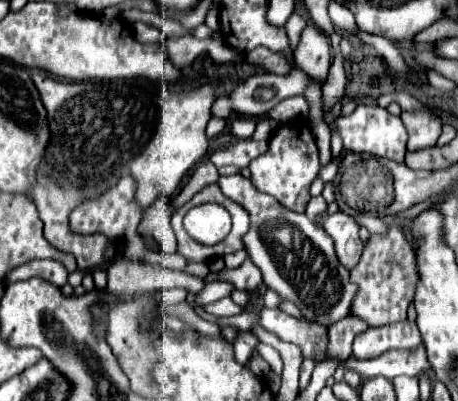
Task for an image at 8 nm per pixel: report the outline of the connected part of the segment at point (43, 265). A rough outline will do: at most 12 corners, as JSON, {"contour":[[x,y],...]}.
{"contour":[[31,260],[9,270],[5,284],[43,278],[59,288],[67,270],[57,260]]}

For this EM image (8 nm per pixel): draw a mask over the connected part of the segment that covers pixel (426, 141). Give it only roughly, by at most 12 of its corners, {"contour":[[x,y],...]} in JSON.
{"contour":[[403,112],[407,150],[435,146],[441,118],[429,112]]}

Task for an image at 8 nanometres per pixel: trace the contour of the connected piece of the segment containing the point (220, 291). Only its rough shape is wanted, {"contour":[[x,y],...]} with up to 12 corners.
{"contour":[[227,282],[207,283],[196,294],[199,307],[231,296],[234,286]]}

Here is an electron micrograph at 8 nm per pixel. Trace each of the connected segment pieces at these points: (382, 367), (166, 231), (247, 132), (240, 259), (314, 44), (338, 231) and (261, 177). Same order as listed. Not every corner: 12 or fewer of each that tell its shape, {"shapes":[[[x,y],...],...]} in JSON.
{"shapes":[[[425,344],[343,366],[365,378],[419,378],[431,372]],[[161,196],[143,216],[140,234],[151,234],[162,252],[177,252],[171,200]],[[235,120],[231,134],[235,138],[251,138],[255,120]],[[245,250],[227,254],[225,268],[239,268],[247,258]],[[307,24],[293,54],[295,66],[313,78],[327,78],[329,38]],[[343,212],[323,214],[339,262],[353,270],[361,258],[359,224]],[[279,126],[251,182],[305,212],[319,174],[309,126]]]}

